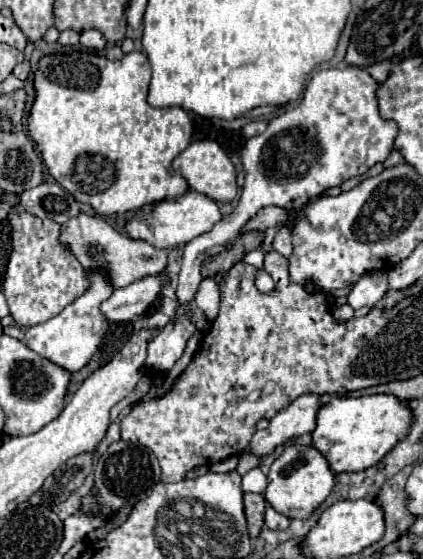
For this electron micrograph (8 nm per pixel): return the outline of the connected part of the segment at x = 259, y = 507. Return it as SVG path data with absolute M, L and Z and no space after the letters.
M246 492L244 494L244 510L246 510L246 518L248 518L250 538L256 538L260 534L260 530L264 528L264 510L266 510L264 494Z

